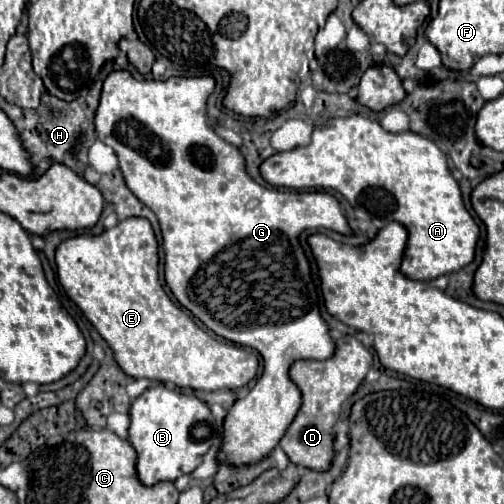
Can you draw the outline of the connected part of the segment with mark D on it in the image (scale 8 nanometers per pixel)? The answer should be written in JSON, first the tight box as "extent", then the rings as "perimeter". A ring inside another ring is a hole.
{"extent":[281,336,373,470],"perimeter":[[[341,336],[335,340],[335,354],[327,360],[297,360],[289,368],[291,380],[299,386],[303,404],[281,438],[281,448],[289,456],[289,460],[297,466],[305,466],[311,470],[327,470],[333,458],[333,424],[339,418],[341,406],[347,398],[353,396],[367,370],[371,368],[373,356],[371,352],[355,338]],[[295,370],[295,372],[293,372]],[[309,398],[309,400],[307,400]],[[307,404],[307,406],[305,406]]]}

